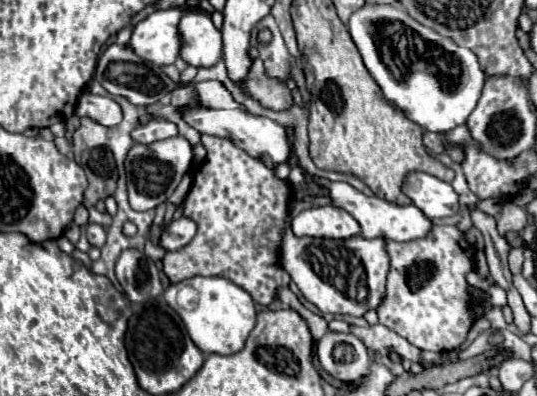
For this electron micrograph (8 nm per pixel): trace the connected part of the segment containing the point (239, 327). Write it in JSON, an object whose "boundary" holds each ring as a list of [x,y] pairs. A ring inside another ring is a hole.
{"boundary":[[[191,277],[185,281],[179,281],[175,285],[169,285],[163,293],[165,301],[179,313],[179,317],[183,319],[189,337],[193,339],[193,343],[203,351],[203,353],[219,353],[219,355],[231,355],[243,349],[251,329],[255,327],[255,303],[251,299],[251,295],[247,291],[243,291],[243,287],[235,285],[229,279],[223,277]],[[183,285],[193,285],[199,291],[199,305],[193,311],[185,311],[177,305],[175,297],[177,291]]]}

